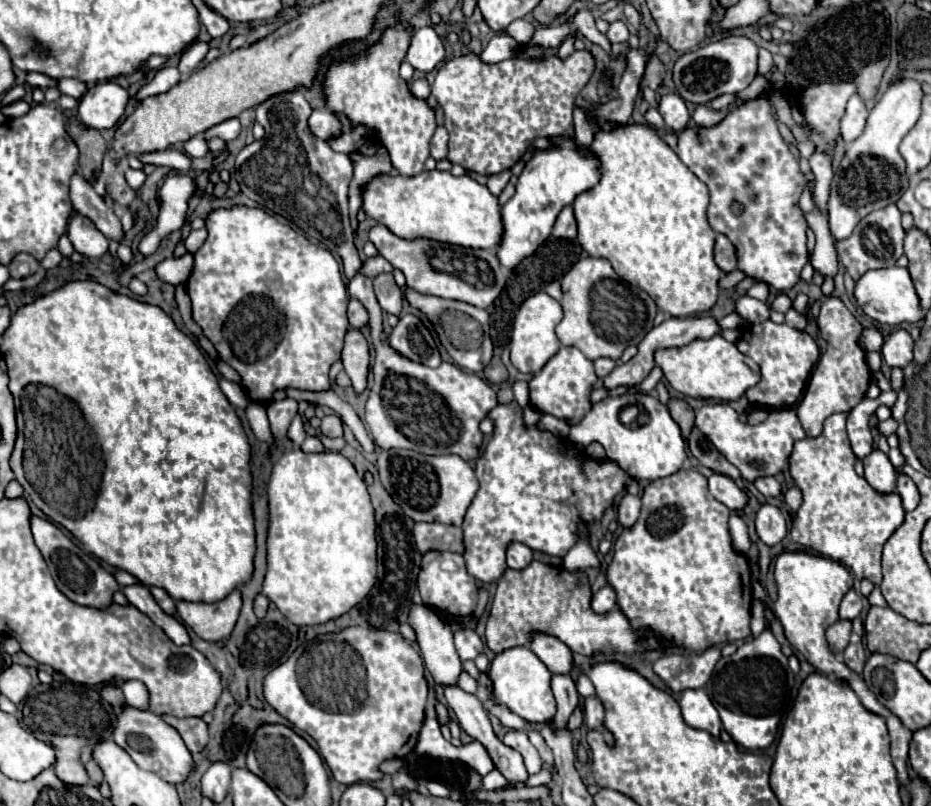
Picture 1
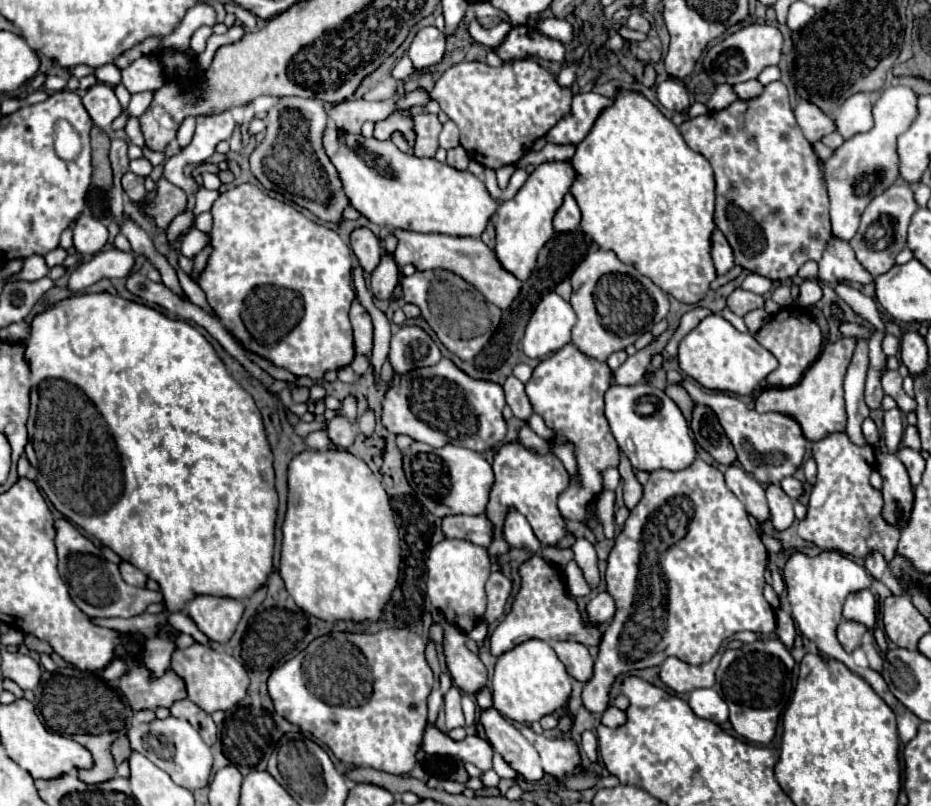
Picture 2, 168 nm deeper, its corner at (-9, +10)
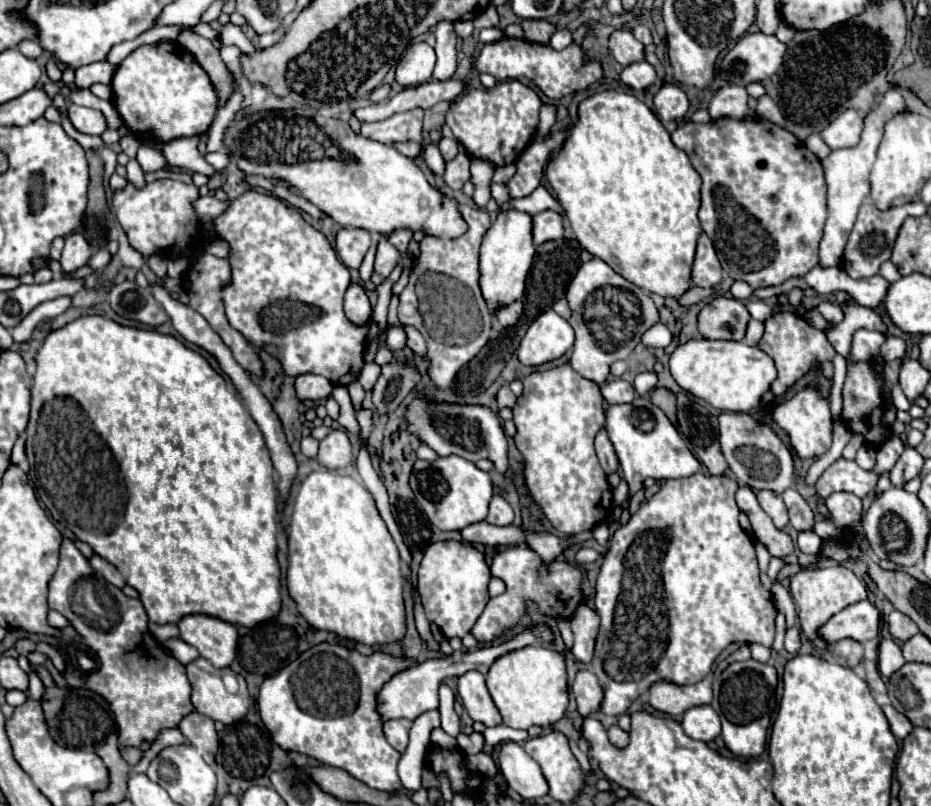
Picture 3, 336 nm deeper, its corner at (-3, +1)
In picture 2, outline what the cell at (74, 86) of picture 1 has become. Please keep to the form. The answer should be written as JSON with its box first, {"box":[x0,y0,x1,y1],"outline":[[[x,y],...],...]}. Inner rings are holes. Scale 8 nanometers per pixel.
{"box":[95,64,121,86],"outline":[[[105,64],[105,66],[99,66],[95,70],[95,76],[99,82],[103,84],[109,84],[109,86],[117,86],[121,82],[121,70],[113,64]]]}

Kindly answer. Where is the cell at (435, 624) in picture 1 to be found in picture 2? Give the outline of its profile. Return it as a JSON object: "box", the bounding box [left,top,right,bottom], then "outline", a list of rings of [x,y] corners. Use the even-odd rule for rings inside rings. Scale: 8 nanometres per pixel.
{"box":[443,624,487,694],"outline":[[[443,624],[445,628],[445,656],[447,666],[453,676],[453,684],[459,686],[467,694],[477,694],[487,686],[487,668],[479,660],[477,654],[467,650],[465,634],[451,624]]]}

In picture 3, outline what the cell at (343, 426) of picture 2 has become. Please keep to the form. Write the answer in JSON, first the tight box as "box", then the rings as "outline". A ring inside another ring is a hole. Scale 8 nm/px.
{"box":[317,431,353,469],"outline":[[[331,431],[319,445],[317,461],[327,469],[347,469],[353,461],[353,449],[345,431]]]}

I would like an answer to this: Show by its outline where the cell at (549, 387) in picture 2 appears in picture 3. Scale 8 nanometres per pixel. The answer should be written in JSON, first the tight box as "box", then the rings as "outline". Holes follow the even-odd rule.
{"box":[513,363,611,535],"outline":[[[567,363],[561,367],[531,373],[523,379],[523,385],[525,391],[513,407],[513,421],[517,427],[515,445],[521,451],[525,463],[527,487],[533,499],[543,507],[547,521],[557,531],[565,535],[577,535],[589,531],[601,519],[605,519],[611,509],[611,487],[607,483],[607,475],[603,473],[593,447],[593,439],[597,437],[597,431],[601,431],[605,425],[601,389],[597,383],[577,375],[577,371],[573,371],[573,367],[569,367]]]}

